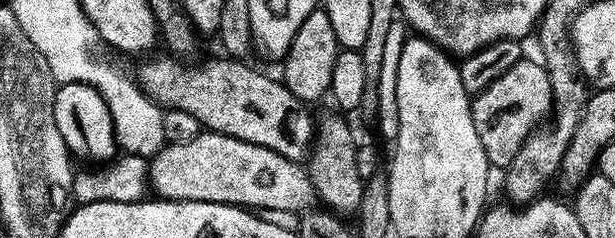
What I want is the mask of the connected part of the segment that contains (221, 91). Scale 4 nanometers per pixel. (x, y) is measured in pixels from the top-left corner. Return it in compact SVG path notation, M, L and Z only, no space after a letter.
M168 59L169 61L151 61L141 69L141 77L139 76L139 85L144 90L146 96L150 98L154 103L164 107L169 111L179 111L186 113L189 116L193 116L201 127L204 127L211 133L222 133L223 135L229 135L235 139L243 139L247 143L255 143L259 147L267 147L271 151L275 151L279 155L286 157L289 161L295 161L298 163L304 162L312 154L315 148L315 121L309 118L309 113L306 106L293 94L285 84L280 80L272 81L265 73L260 73L257 69L252 69L251 66L245 65L249 63L234 63L232 60L225 59L222 65L219 65L213 69L189 69L193 67L186 67L180 60Z

